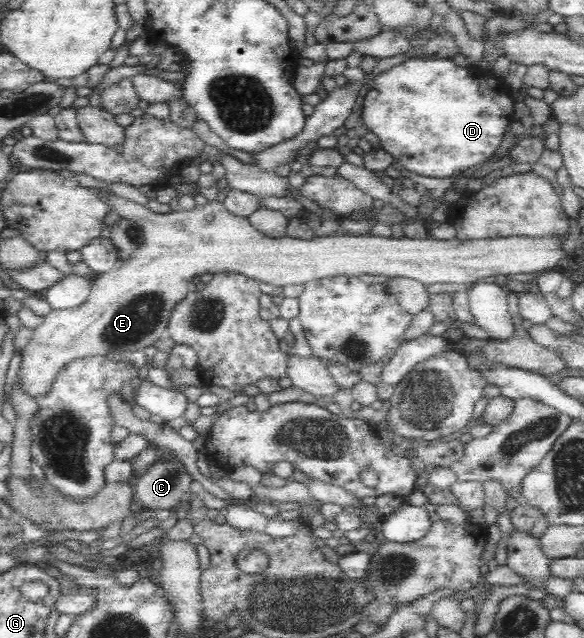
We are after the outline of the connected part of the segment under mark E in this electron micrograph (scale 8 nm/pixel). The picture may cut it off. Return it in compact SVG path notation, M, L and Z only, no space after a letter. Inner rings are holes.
M96 189L95 192L101 194L101 198L109 204L111 210L116 212L118 216L122 218L127 218L138 222L138 224L143 228L144 238L137 248L136 252L130 256L130 260L126 262L121 262L114 270L109 270L105 273L100 273L98 278L92 282L91 291L86 297L86 300L76 308L54 310L52 309L49 314L43 316L40 325L33 329L33 333L29 339L27 345L21 351L21 365L16 375L20 387L24 389L24 393L28 393L30 396L36 398L38 395L43 395L45 392L50 390L52 381L54 377L61 372L61 370L76 358L86 358L92 356L105 356L110 354L110 352L118 352L118 354L124 354L125 352L136 352L143 351L144 348L152 346L154 342L162 340L162 338L170 338L169 330L167 329L168 320L170 320L170 314L174 310L174 306L178 302L184 300L186 294L188 294L190 288L192 287L192 280L194 276L200 276L201 274L216 274L216 273L238 273L251 278L252 280L259 281L260 283L265 283L271 285L273 288L276 286L288 286L290 284L303 284L313 281L314 279L322 278L334 278L335 276L348 276L348 277L359 277L363 274L374 274L374 276L388 276L389 278L394 277L406 277L412 280L417 280L424 284L424 286L430 286L430 284L473 284L476 281L493 279L498 274L502 276L510 276L510 274L536 274L536 272L546 272L552 271L554 266L558 266L562 260L566 257L566 252L562 245L565 240L560 237L560 235L552 235L551 237L498 237L498 238L487 238L478 239L476 241L471 240L458 240L456 237L450 240L438 240L433 237L427 236L425 239L412 239L408 237L400 237L395 239L392 237L382 237L373 235L343 235L337 233L334 235L326 235L323 237L314 237L312 240L302 240L299 238L292 238L284 235L282 238L268 238L266 235L258 232L251 224L247 218L239 217L238 215L232 214L229 210L226 210L224 203L219 201L208 201L206 204L195 206L191 210L175 210L170 211L168 214L154 213L148 209L146 205L138 204L132 202L122 196L118 196L110 191L105 191L102 189Z

